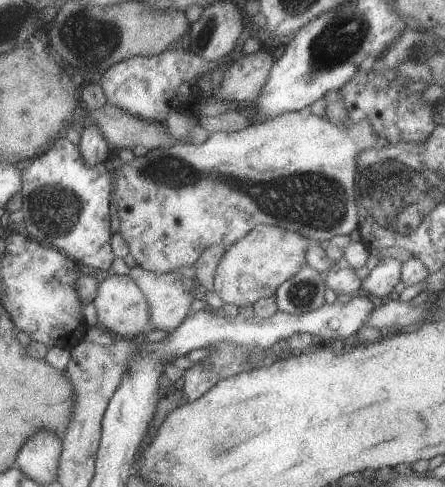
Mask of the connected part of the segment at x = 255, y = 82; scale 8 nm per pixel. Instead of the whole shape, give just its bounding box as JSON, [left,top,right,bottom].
[208,48,273,102]

